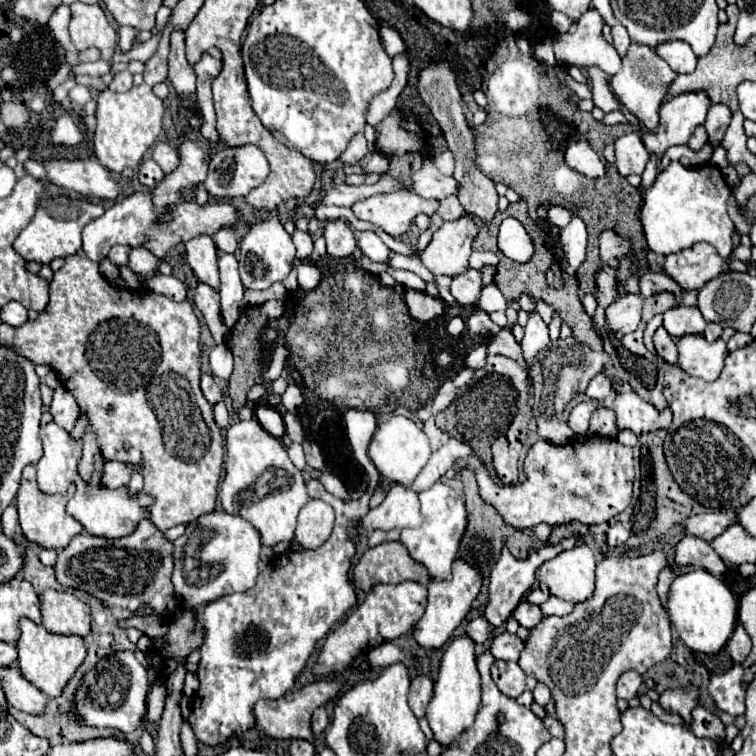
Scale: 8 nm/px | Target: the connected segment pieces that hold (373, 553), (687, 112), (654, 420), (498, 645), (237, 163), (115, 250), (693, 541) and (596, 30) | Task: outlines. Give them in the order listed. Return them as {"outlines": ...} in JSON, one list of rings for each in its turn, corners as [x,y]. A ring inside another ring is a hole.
{"outlines":[[[[383,542],[369,548],[353,570],[353,584],[363,592],[371,592],[377,584],[399,584],[405,580],[429,584],[429,572],[411,560],[401,542]]],[[[685,92],[663,102],[659,130],[643,136],[645,146],[661,156],[669,146],[687,144],[691,132],[705,124],[711,100],[707,92]]],[[[625,382],[617,384],[617,398],[611,402],[617,416],[617,428],[633,430],[637,436],[645,432],[657,432],[659,428],[671,428],[671,410],[659,412],[653,404],[641,400]]],[[[503,632],[493,638],[491,652],[499,660],[519,660],[521,650],[525,648],[525,640],[521,640],[517,634]]],[[[255,146],[223,148],[217,154],[213,154],[213,158],[209,162],[205,188],[213,200],[239,198],[239,196],[247,196],[255,186],[259,186],[267,178],[267,174],[269,174],[269,164],[259,148],[255,148]]],[[[117,244],[117,246],[113,246],[113,248],[111,248],[111,252],[109,252],[109,256],[107,256],[107,258],[109,258],[113,264],[117,264],[117,266],[121,266],[121,264],[127,264],[129,250],[131,250],[131,248]]],[[[685,536],[677,544],[677,556],[675,556],[677,566],[687,566],[687,564],[697,564],[705,570],[709,570],[713,576],[723,578],[727,572],[725,564],[717,556],[717,552],[711,548],[707,540],[699,540],[697,536]]],[[[589,8],[577,22],[577,32],[567,38],[557,38],[553,42],[555,58],[559,64],[569,66],[575,64],[579,68],[587,68],[591,64],[605,66],[607,74],[619,72],[623,68],[617,50],[605,42],[601,34],[601,16],[595,8]]]]}

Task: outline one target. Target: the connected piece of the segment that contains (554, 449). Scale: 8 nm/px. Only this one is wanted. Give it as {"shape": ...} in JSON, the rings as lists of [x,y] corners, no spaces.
{"shape":[[[589,436],[567,444],[551,444],[537,440],[523,462],[525,482],[517,486],[495,486],[485,470],[475,472],[479,494],[495,506],[503,520],[513,528],[531,528],[539,522],[549,526],[579,520],[587,526],[603,524],[621,514],[631,500],[635,462],[633,448],[619,444],[615,438]]]}

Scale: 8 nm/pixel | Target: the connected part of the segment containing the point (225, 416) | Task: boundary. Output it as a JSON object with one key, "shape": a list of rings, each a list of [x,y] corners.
{"shape":[[[223,400],[219,404],[215,404],[215,422],[219,428],[225,428],[229,424],[229,412],[227,412],[227,406]]]}

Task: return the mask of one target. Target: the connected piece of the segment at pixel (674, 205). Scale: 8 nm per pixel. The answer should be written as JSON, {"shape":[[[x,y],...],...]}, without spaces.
{"shape":[[[671,162],[665,170],[657,174],[651,188],[643,194],[639,220],[649,250],[655,254],[669,256],[697,242],[707,242],[719,252],[721,258],[727,258],[733,250],[731,242],[733,222],[729,220],[725,208],[729,194],[731,188],[727,186],[719,168],[715,166],[685,168],[679,162]]]}

